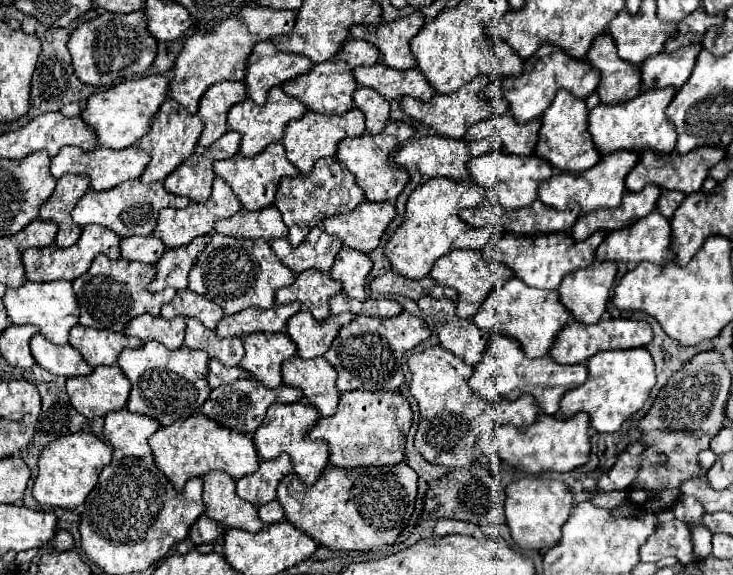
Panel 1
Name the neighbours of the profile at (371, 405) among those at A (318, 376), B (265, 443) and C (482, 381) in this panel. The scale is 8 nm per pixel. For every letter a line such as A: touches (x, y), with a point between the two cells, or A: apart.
A: touches (336, 408)
B: touches (320, 439)
C: apart

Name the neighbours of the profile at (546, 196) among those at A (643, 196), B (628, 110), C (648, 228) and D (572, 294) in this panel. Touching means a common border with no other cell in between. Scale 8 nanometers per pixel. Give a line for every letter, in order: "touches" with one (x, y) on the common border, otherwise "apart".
A: touches (601, 209)
B: touches (621, 149)
C: apart
D: apart

